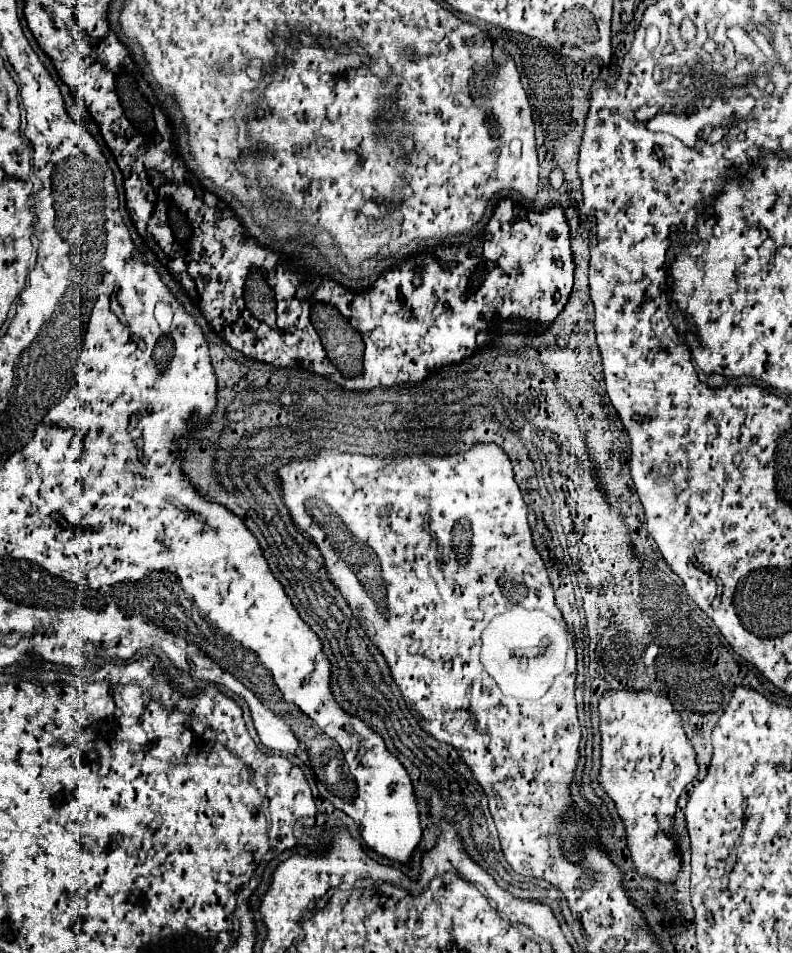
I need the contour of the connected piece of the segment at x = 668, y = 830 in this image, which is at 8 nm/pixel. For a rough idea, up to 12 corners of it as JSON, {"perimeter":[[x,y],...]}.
{"perimeter":[[653,691],[599,699],[601,771],[641,877],[681,867],[697,753]]}

